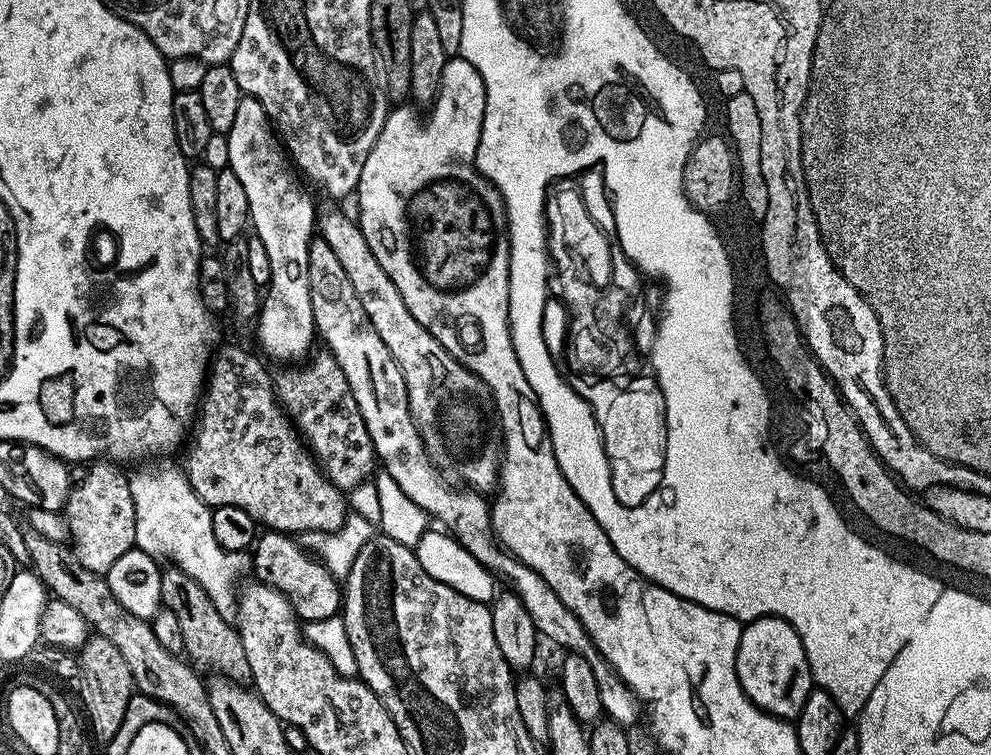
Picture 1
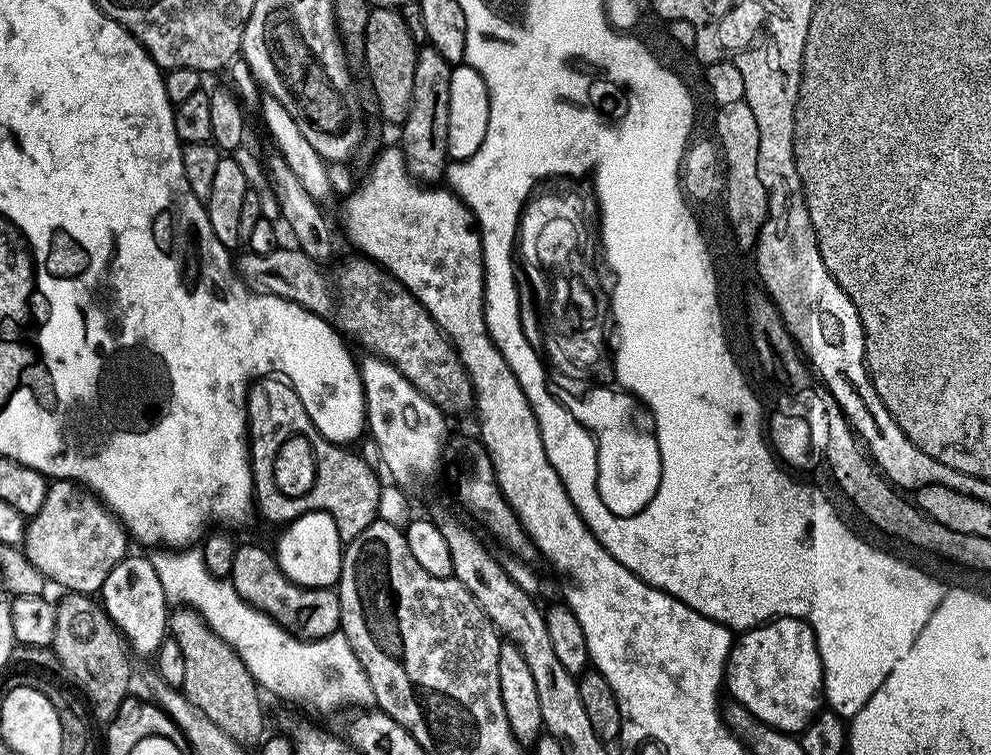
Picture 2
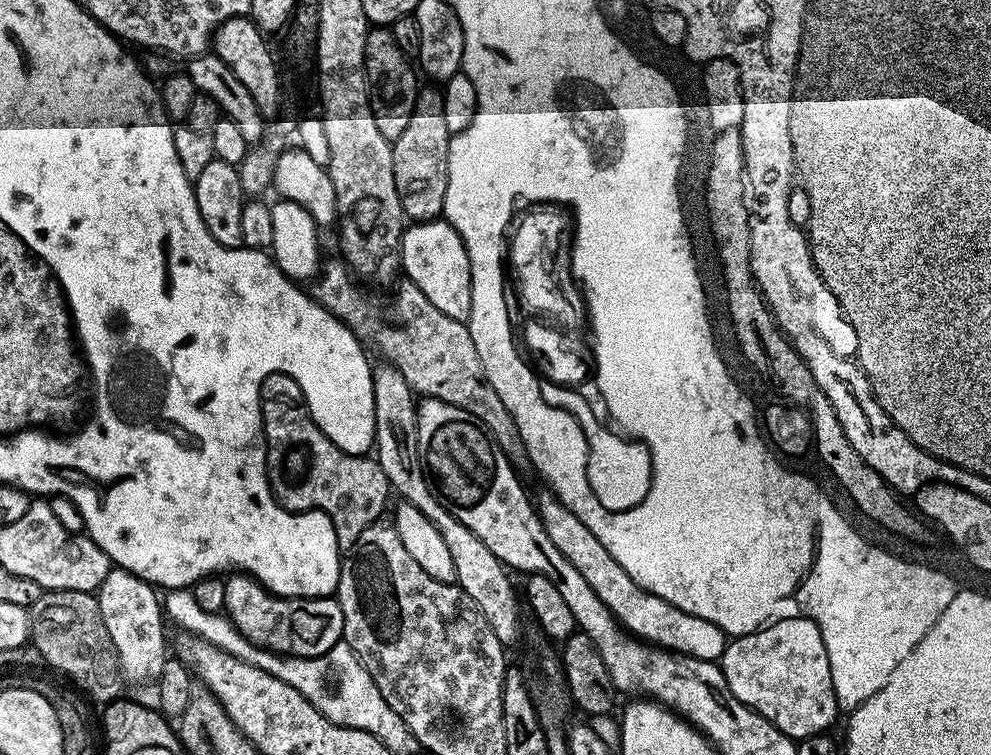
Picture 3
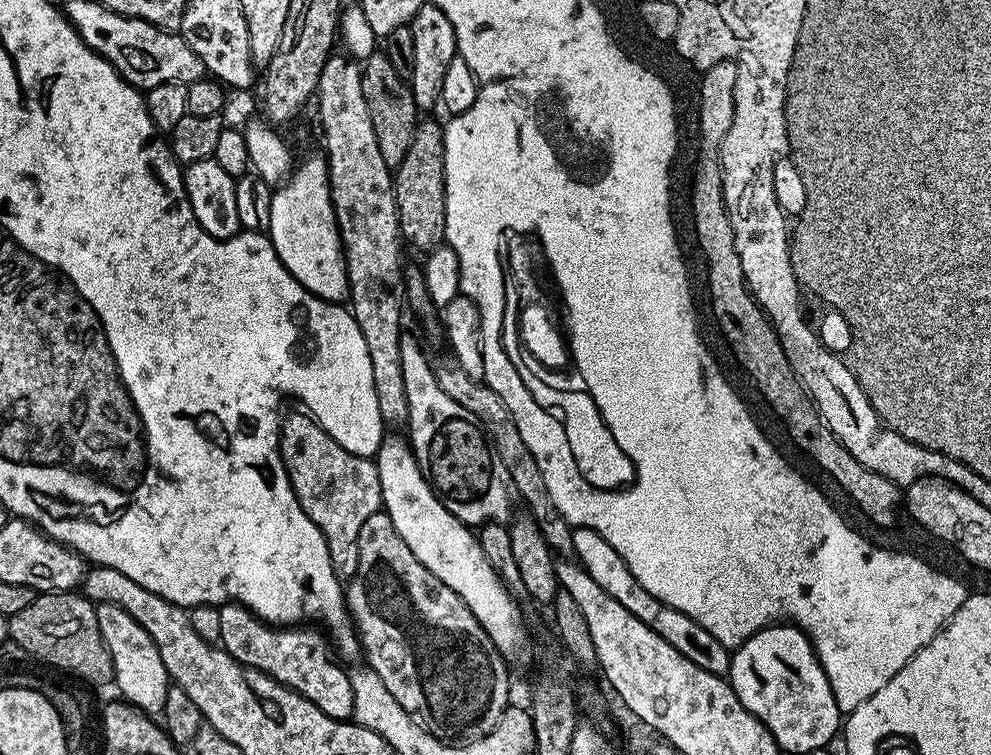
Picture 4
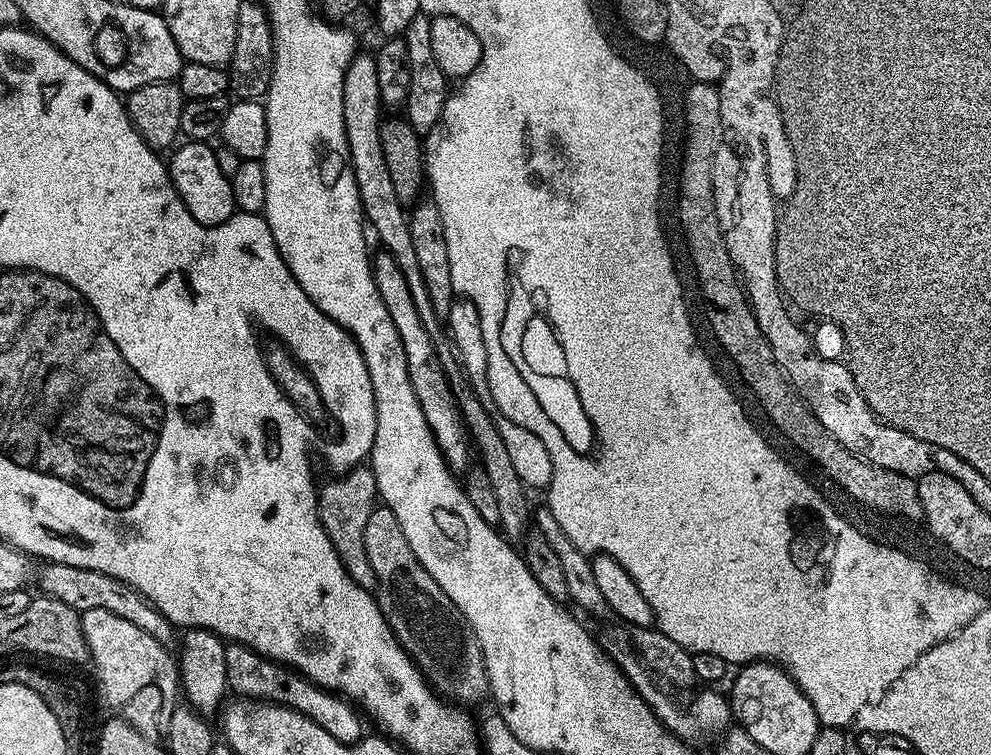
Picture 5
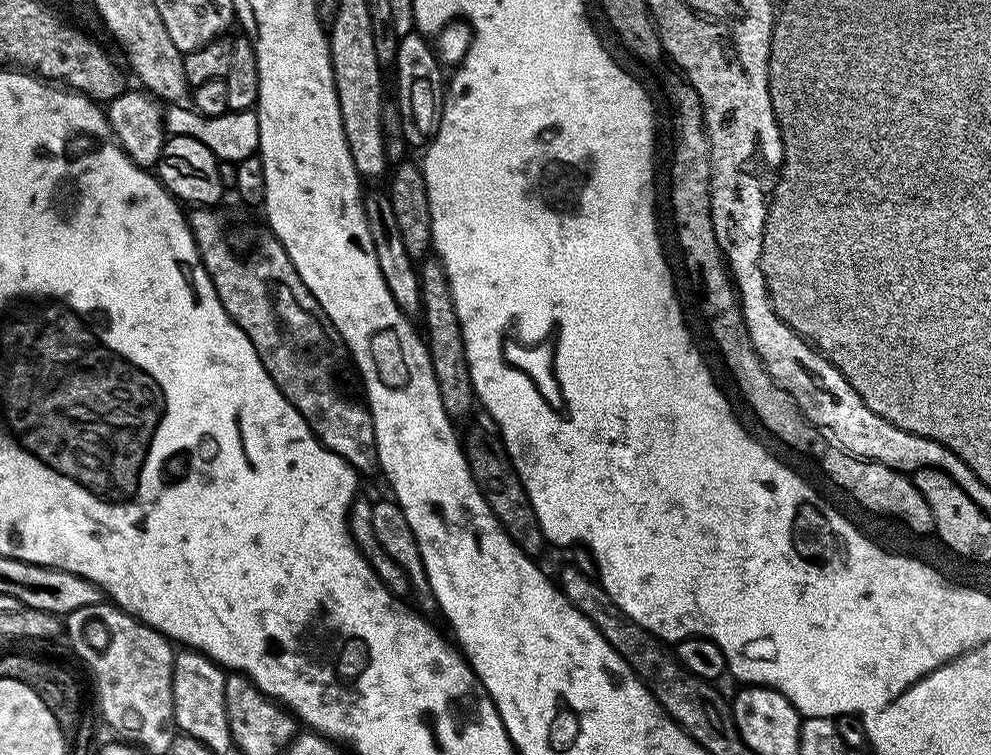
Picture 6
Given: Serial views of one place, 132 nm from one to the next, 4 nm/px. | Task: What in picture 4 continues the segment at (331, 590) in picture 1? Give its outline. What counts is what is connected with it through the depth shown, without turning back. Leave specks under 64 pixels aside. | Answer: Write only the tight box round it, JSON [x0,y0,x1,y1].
[218,602,354,722]

